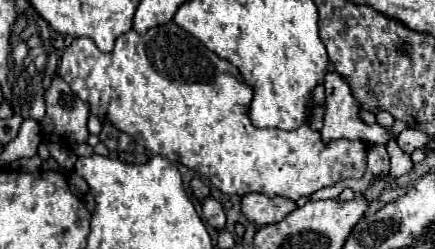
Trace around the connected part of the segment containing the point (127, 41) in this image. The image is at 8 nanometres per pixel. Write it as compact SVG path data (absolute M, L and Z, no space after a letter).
M174 22L150 28L144 36L130 30L116 40L110 54L100 52L90 38L76 38L64 50L58 74L90 104L90 112L100 118L100 122L110 122L114 128L130 134L136 144L150 154L164 156L170 162L178 160L196 170L224 194L244 196L248 192L260 192L270 198L282 196L298 200L320 190L320 186L332 186L344 178L360 180L366 172L370 144L364 140L322 142L320 132L312 130L310 122L304 122L298 130L290 132L280 128L256 128L248 116L248 106L254 96L252 86L240 80L242 76L236 66L216 56Z

